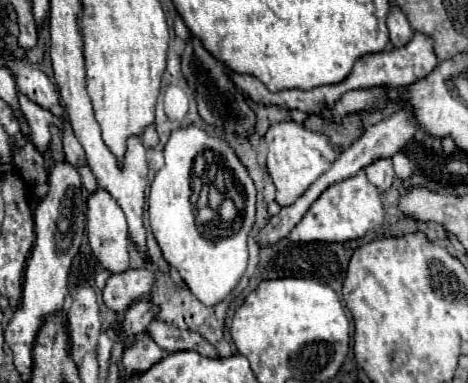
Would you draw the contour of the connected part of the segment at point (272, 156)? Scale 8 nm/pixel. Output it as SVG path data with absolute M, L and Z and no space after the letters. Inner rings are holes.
M283 120L269 126L265 134L267 142L267 172L277 188L275 202L279 206L291 206L339 156L339 150L331 146L329 138L321 132L303 128L293 120Z

